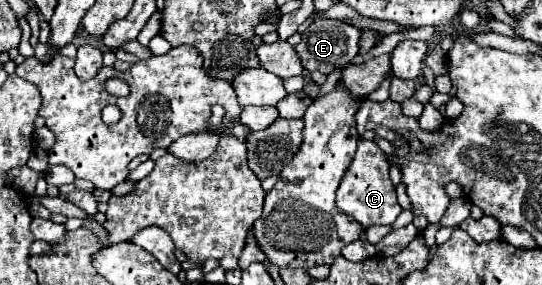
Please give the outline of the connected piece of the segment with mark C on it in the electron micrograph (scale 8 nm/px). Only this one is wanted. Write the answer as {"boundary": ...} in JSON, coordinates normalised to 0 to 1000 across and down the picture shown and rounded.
{"boundary":[[[679,488],[661,495],[661,530],[653,544],[653,565],[638,593],[635,628],[624,656],[620,726],[631,747],[653,761],[672,804],[686,789],[723,789],[742,740],[731,698],[731,649],[716,621],[716,586],[720,586],[716,544],[690,495]]]}

